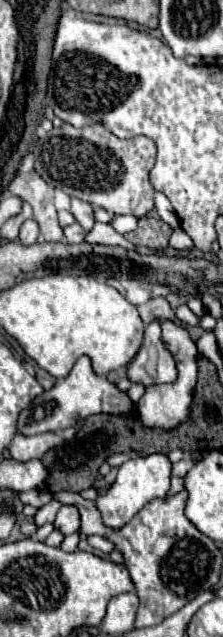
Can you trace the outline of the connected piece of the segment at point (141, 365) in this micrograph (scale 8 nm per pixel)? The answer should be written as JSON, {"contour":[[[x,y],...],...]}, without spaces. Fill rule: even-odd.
{"contour":[[[157,318],[145,328],[143,346],[127,368],[125,376],[133,384],[141,384],[145,388],[177,380],[177,364],[161,338],[161,322]]]}

